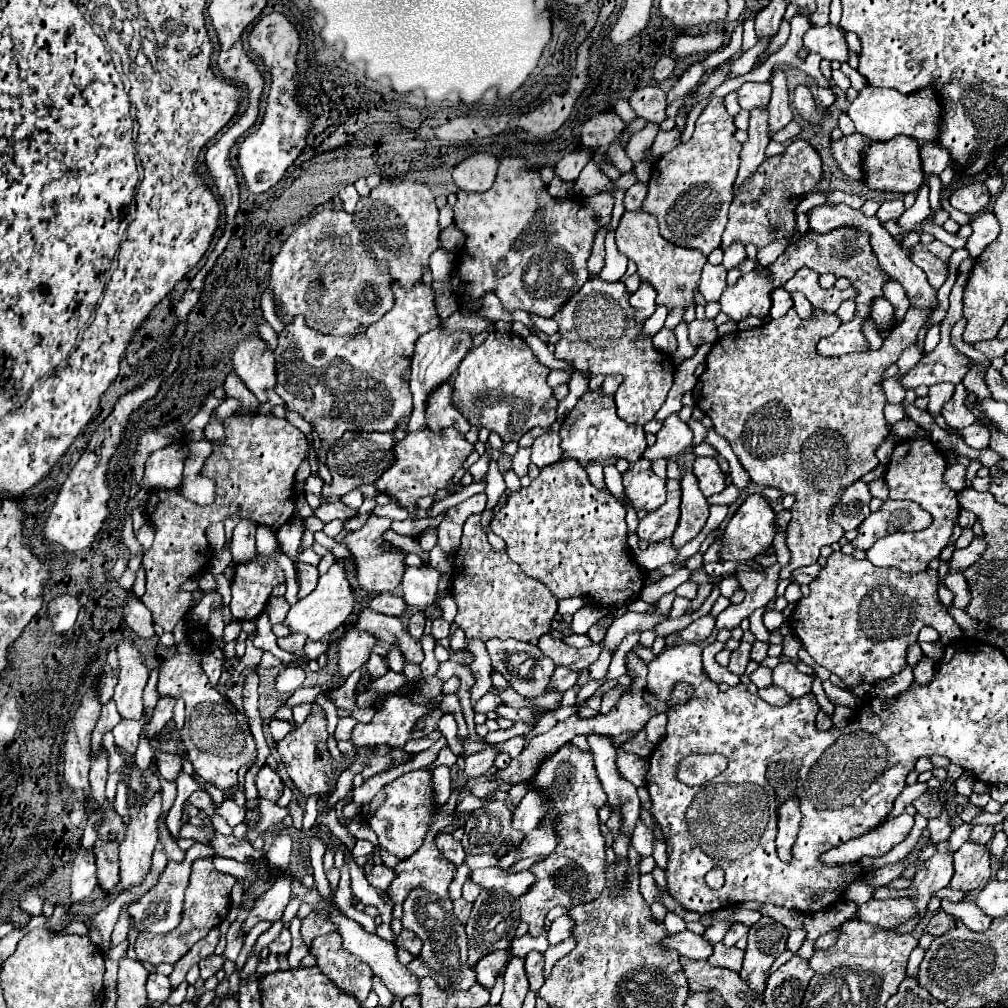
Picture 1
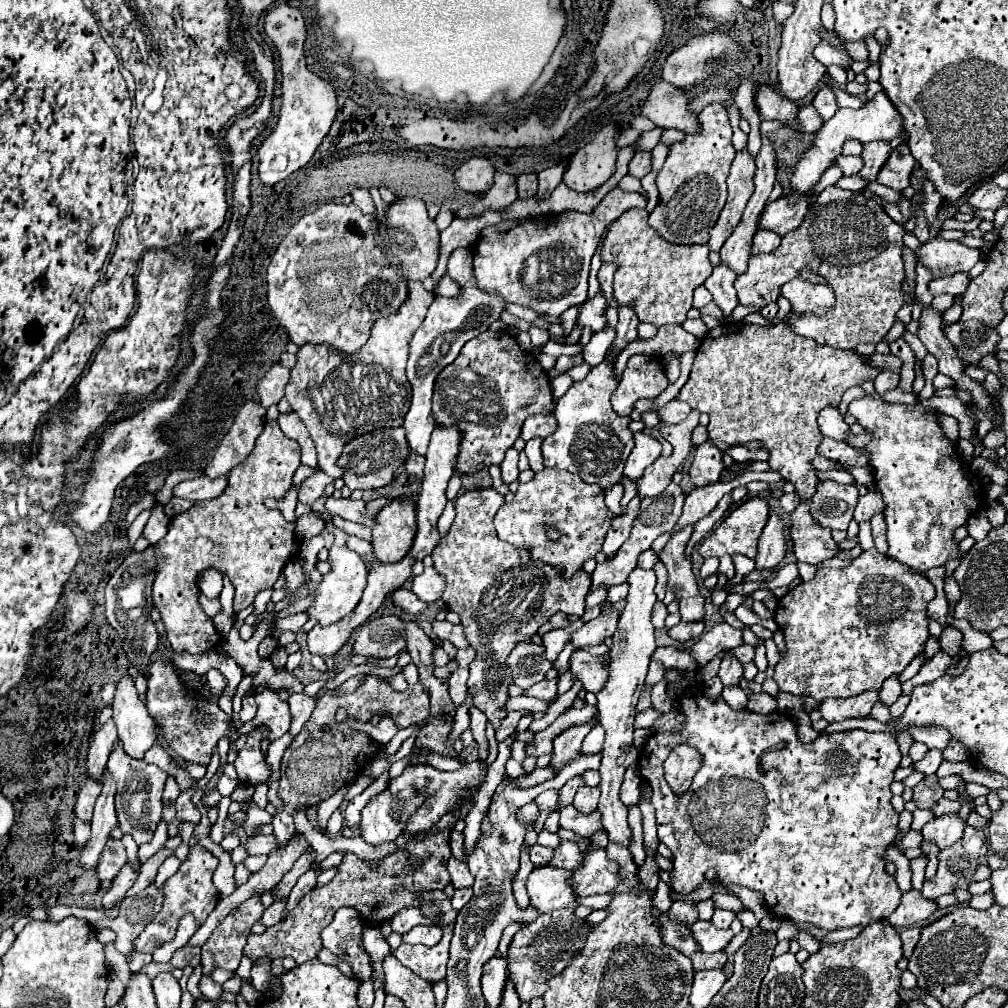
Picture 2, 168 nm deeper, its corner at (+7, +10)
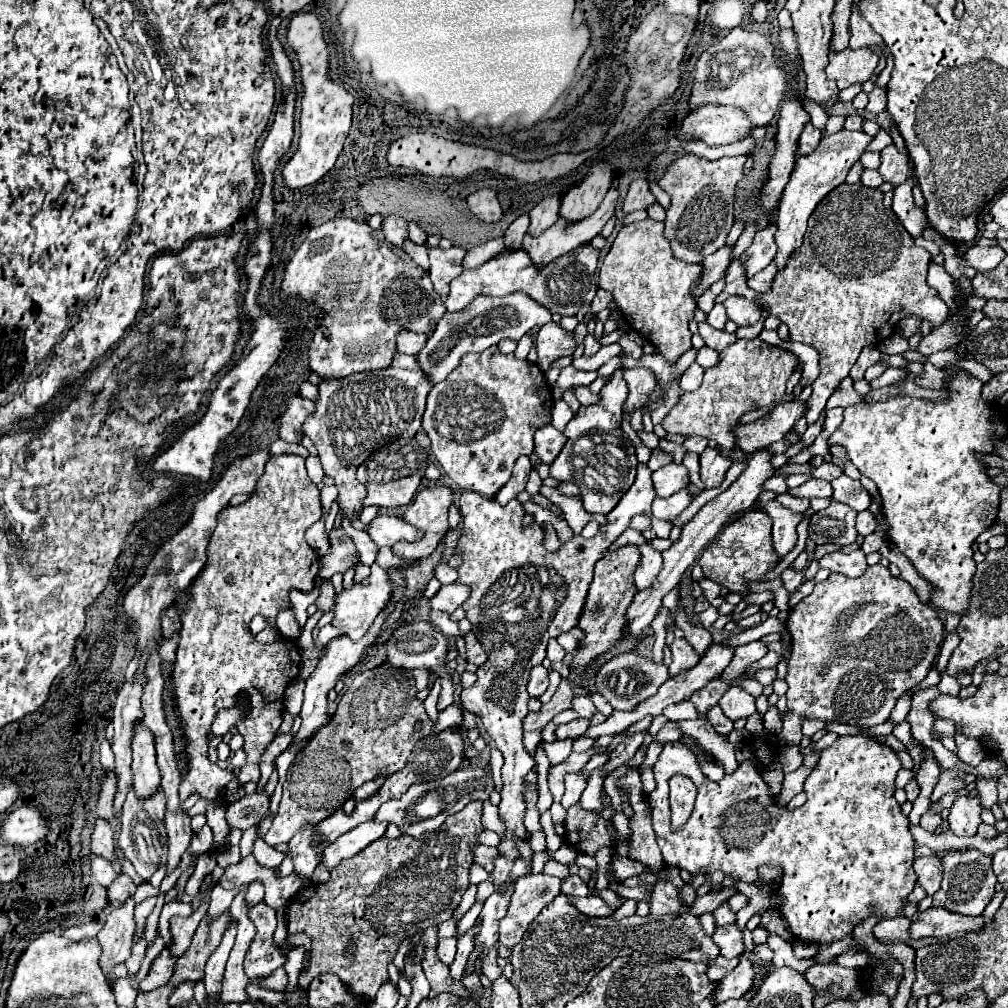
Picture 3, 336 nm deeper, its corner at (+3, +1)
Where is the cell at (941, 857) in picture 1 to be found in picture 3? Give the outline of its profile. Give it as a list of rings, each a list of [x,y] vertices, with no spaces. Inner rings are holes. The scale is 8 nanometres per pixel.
[[[956,797],[948,815],[950,831],[954,835],[976,835],[978,825],[982,823],[980,811],[982,803],[978,797]]]

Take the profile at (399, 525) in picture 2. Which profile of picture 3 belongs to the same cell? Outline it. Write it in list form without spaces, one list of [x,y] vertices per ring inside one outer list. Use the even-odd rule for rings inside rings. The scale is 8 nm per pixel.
[[[450,487],[420,489],[414,497],[414,503],[408,505],[404,519],[406,523],[426,531],[426,535],[422,543],[396,543],[392,551],[404,559],[422,559],[432,555],[450,529],[450,505],[454,505],[454,491]]]

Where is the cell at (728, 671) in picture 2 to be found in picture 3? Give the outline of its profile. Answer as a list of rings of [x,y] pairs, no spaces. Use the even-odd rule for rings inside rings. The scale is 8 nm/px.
[[[730,687],[722,699],[720,699],[720,709],[722,713],[730,719],[730,721],[738,721],[738,719],[746,719],[750,717],[754,711],[756,711],[756,705],[754,705],[754,697],[744,691],[742,687]]]

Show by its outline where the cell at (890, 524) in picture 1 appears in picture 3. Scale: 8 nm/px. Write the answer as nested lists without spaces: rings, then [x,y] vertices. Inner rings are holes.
[[[866,509],[866,511],[860,511],[858,513],[858,519],[856,519],[856,529],[862,537],[870,535],[876,531],[876,517]]]

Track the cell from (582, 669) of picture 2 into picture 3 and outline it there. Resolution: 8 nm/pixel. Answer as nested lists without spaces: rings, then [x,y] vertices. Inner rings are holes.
[[[624,653],[612,661],[608,661],[596,675],[596,683],[594,683],[594,689],[604,695],[610,705],[618,711],[634,711],[642,701],[646,701],[648,697],[656,695],[658,687],[668,681],[670,675],[668,675],[668,667],[662,663],[662,665],[656,665],[654,661],[638,655],[638,653]]]

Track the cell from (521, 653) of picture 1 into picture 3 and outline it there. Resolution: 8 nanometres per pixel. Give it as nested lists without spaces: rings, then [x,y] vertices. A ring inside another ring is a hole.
[[[540,665],[532,669],[530,681],[528,681],[528,695],[530,697],[540,697],[548,687],[548,671]]]

